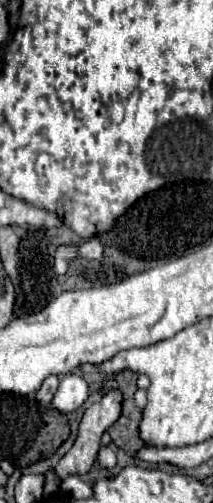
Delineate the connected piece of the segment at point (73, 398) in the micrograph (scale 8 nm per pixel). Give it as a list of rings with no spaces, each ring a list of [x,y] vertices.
[[[67,374],[61,378],[61,384],[53,396],[53,406],[67,414],[67,412],[73,412],[77,410],[89,396],[89,390],[87,390],[87,382],[77,376],[77,374]]]

